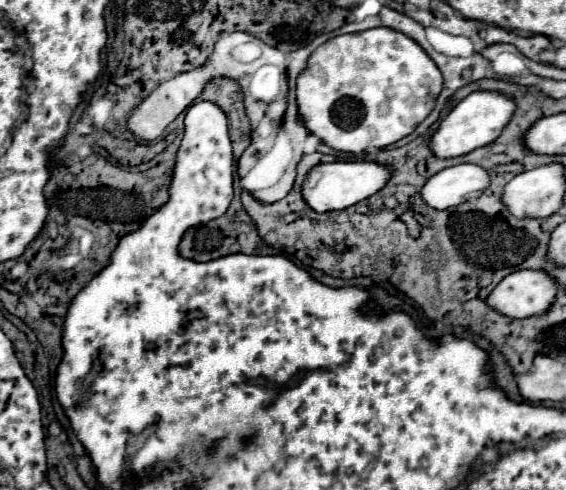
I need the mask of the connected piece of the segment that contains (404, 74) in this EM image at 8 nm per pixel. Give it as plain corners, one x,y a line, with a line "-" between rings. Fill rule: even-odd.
377,27
377,29
367,29
367,31
361,31
361,33
349,33
349,35
339,35
339,37
333,37
329,39
327,43
323,43
311,57
309,57
309,63
307,63
307,69
297,77
297,103
299,103
299,115
305,123
305,127
317,135
323,143
327,143
329,147
333,147
335,151
345,151
345,153
363,153
365,149
369,147
387,147
387,145
393,145
397,143
399,139
407,137
409,133
415,131
415,127
433,111
435,107
435,101
439,97
443,89
443,77
441,77
441,71
437,69
437,65
433,63
433,59
411,39
407,37
405,33
401,31
395,31
395,29
389,29
389,27

